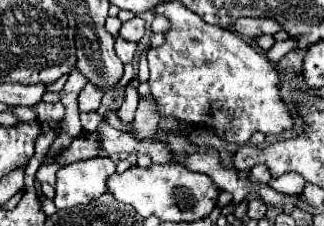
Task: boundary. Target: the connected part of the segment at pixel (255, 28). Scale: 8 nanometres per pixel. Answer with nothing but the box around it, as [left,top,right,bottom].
[234,17,280,37]

